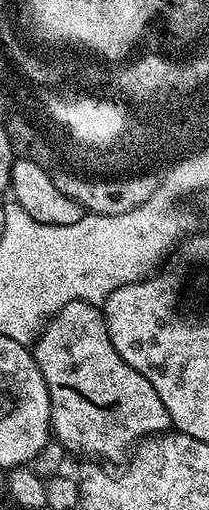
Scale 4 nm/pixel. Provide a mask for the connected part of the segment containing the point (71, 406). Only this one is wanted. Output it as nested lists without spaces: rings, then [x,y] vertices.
[[[85,300],[67,302],[67,306],[58,310],[41,329],[31,351],[43,374],[43,382],[47,382],[52,435],[56,443],[62,444],[66,453],[89,456],[85,458],[93,462],[124,461],[134,445],[146,436],[170,431],[167,406],[163,406],[159,394],[155,394],[155,386],[151,386],[151,382],[147,382],[139,370],[127,366],[127,362],[119,358],[119,350],[115,350],[107,334],[105,313],[98,305]]]

